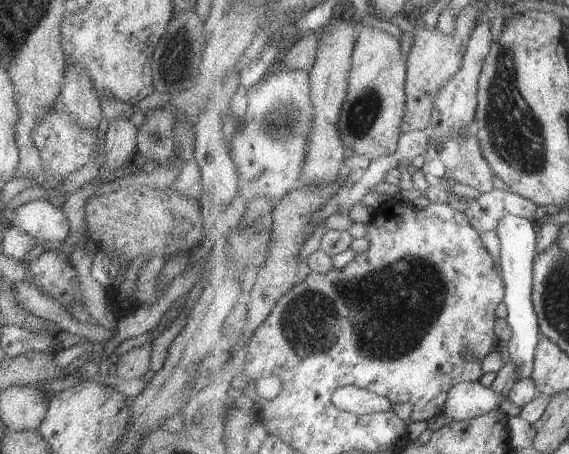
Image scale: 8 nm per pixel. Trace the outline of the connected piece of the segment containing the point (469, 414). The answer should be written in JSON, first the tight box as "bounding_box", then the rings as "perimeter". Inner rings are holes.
{"bounding_box":[443,381,505,422],"perimeter":[[[465,381],[450,393],[443,414],[448,422],[471,420],[502,406],[505,398],[480,381]]]}

